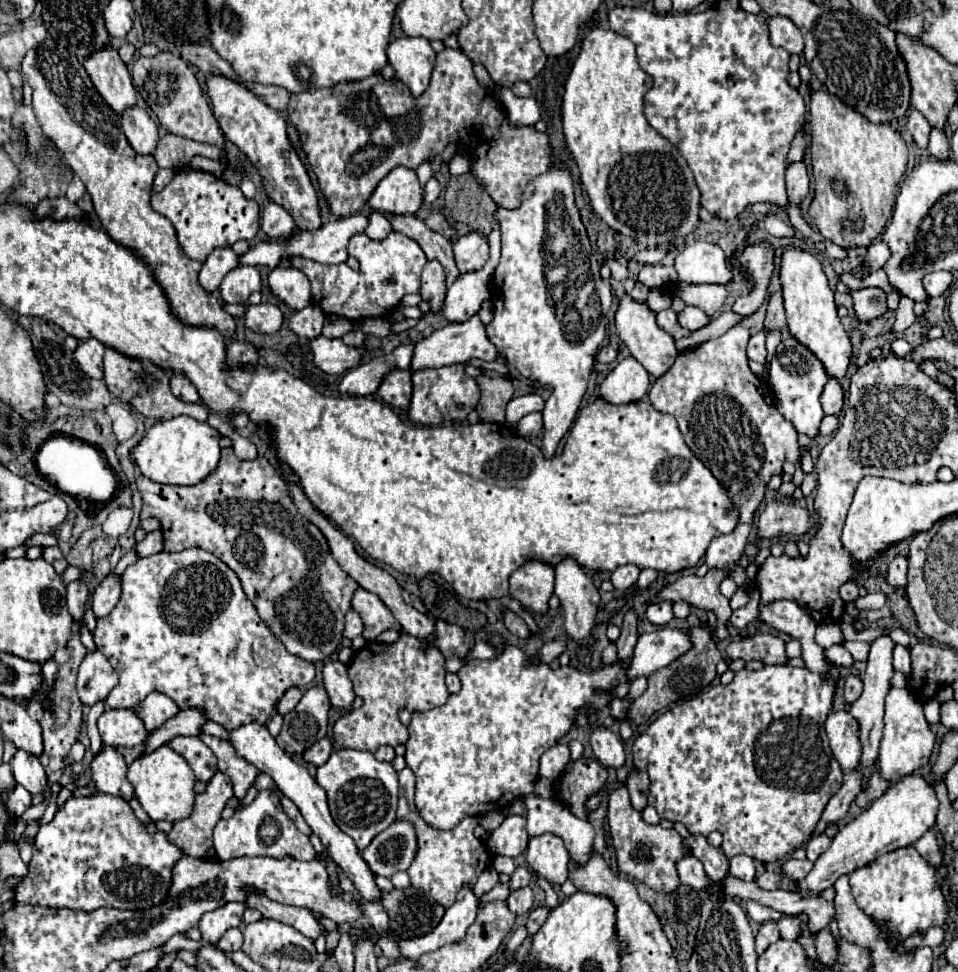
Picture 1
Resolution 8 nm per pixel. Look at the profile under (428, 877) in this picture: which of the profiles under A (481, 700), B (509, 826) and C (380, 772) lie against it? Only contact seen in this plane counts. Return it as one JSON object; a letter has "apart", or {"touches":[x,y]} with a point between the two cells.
{"A":{"touches":[421,815]},"B":{"touches":[488,846]},"C":{"touches":[398,795]}}

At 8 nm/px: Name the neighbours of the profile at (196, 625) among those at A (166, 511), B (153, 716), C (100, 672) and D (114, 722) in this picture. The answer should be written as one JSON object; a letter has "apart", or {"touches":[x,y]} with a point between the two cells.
{"A":{"touches":[246,596]},"B":{"touches":[160,693]},"C":{"touches":[113,669]},"D":{"touches":[119,707]}}

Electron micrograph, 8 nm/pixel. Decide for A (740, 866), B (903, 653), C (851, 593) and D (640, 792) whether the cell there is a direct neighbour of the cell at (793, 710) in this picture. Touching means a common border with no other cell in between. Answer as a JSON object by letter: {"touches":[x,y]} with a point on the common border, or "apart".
{"A":{"touches":[745,855]},"B":"apart","C":"apart","D":{"touches":[648,780]}}

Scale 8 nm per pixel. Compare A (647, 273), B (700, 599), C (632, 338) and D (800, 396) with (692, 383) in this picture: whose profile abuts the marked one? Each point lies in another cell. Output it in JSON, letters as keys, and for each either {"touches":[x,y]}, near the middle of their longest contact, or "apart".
{"A":"apart","B":{"touches":[722,568]},"C":{"touches":[669,366]},"D":{"touches":[779,410]}}

